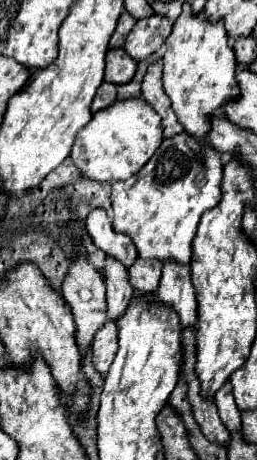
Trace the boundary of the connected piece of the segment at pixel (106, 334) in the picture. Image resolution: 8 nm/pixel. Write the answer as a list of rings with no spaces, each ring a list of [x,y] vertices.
[[[106,321],[106,323],[98,329],[98,333],[96,333],[94,341],[92,341],[94,367],[98,369],[98,373],[100,373],[102,377],[108,373],[108,367],[110,367],[110,363],[112,363],[116,351],[118,351],[116,337],[118,337],[118,333],[116,333],[114,321]]]

